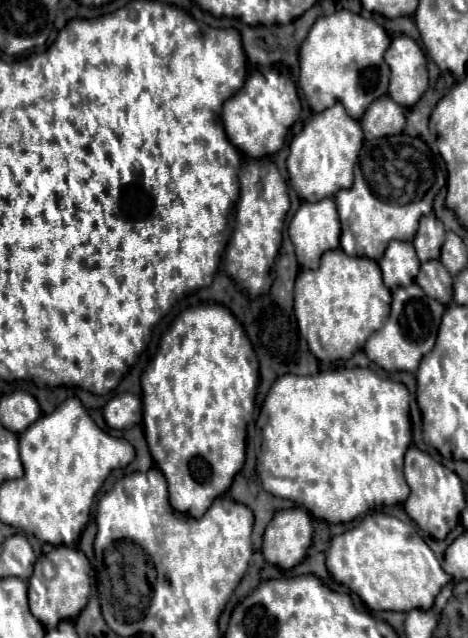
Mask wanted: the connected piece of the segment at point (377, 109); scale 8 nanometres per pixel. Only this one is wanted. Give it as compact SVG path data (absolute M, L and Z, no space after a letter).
M389 95L375 99L361 119L365 139L379 139L387 135L397 135L405 127L405 109L399 107Z

